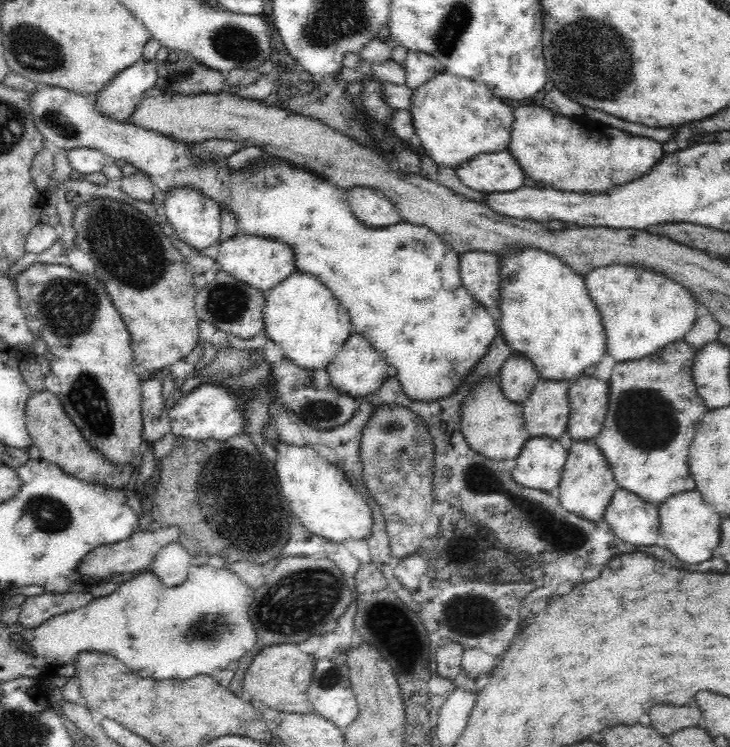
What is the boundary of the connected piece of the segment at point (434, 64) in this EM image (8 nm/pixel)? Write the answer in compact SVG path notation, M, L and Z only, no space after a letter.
M417 50L408 51L404 67L406 73L405 85L416 90L416 88L434 78L440 72L440 66L439 60L436 60L431 54Z

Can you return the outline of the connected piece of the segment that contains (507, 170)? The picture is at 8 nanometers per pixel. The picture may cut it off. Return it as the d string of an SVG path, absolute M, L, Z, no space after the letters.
M508 150L498 154L479 154L455 170L470 189L482 193L505 193L524 186L522 167Z

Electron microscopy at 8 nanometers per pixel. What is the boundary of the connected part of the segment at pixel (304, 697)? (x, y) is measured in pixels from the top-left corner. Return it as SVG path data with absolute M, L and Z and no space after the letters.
M277 644L262 650L247 668L243 682L245 696L252 701L258 700L279 713L310 714L313 706L308 700L309 689L315 661L313 655L306 654L296 644Z

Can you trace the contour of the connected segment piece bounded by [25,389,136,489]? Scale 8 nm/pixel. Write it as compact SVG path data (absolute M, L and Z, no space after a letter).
M42 390L33 393L25 407L25 426L32 444L38 448L40 456L56 464L65 474L86 481L87 483L103 483L116 489L124 488L136 475L131 466L113 466L102 455L94 452L88 442L82 438L78 427L70 421L63 410L57 395Z

